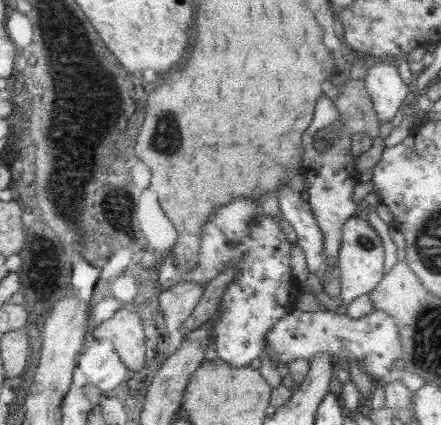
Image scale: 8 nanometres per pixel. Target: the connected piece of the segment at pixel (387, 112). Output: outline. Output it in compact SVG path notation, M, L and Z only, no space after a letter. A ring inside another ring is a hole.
M385 59L367 60L366 65L367 70L364 80L378 121L380 124L385 121L391 121L395 114L397 114L399 106L401 106L401 104L405 102L405 98L407 98L407 84L401 79L397 67Z

